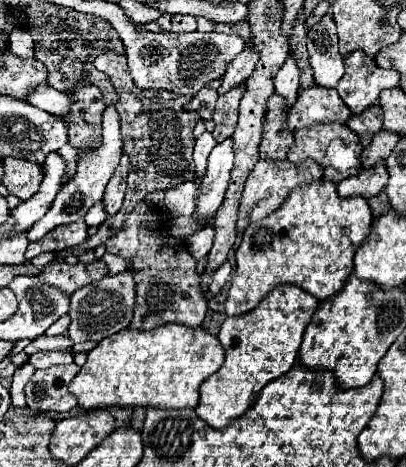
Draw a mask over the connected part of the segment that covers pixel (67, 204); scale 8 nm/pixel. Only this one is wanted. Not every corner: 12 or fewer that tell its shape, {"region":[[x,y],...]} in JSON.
{"region":[[117,109],[101,121],[99,151],[77,153],[77,173],[29,231],[85,217],[119,165],[123,141]]}

